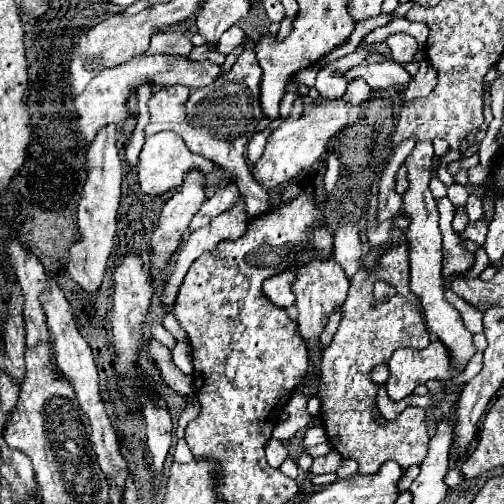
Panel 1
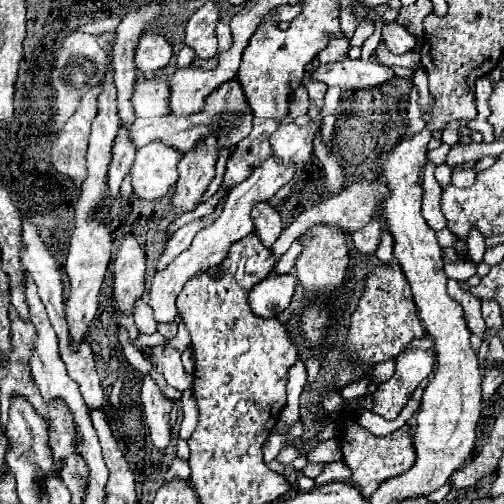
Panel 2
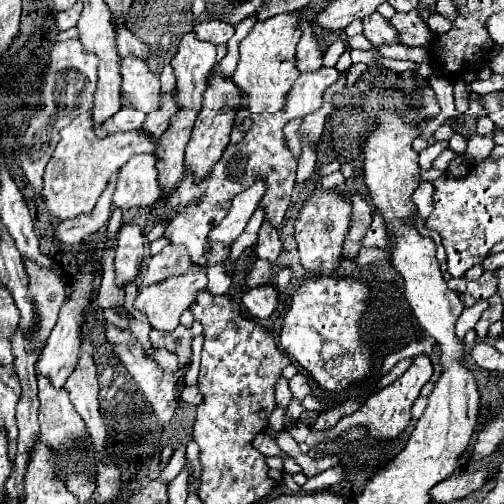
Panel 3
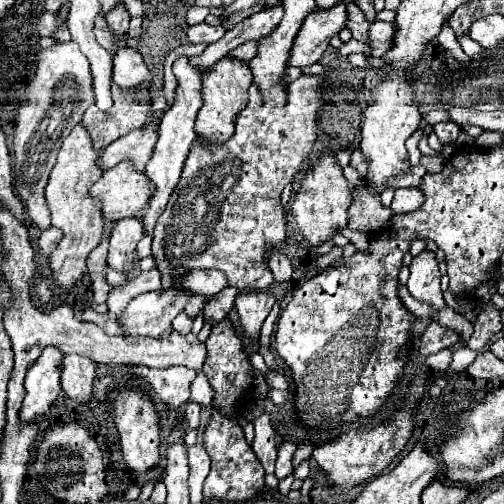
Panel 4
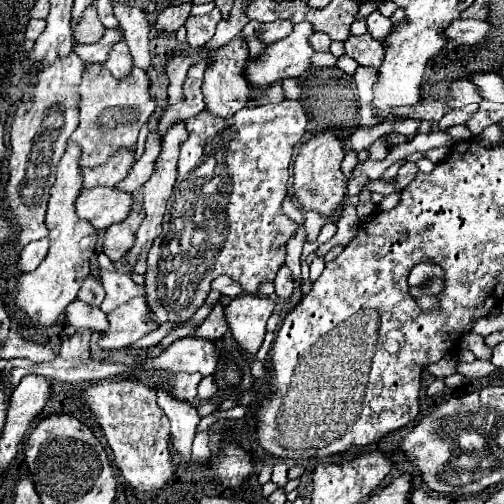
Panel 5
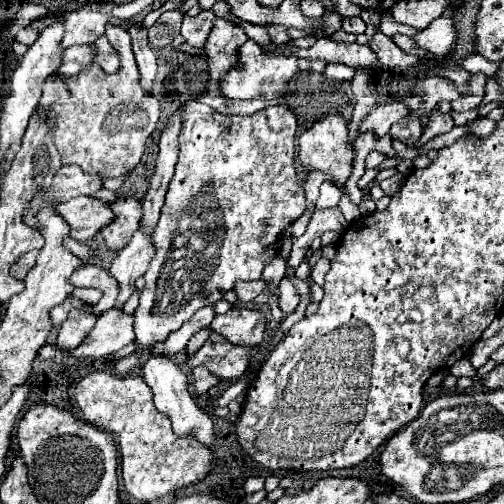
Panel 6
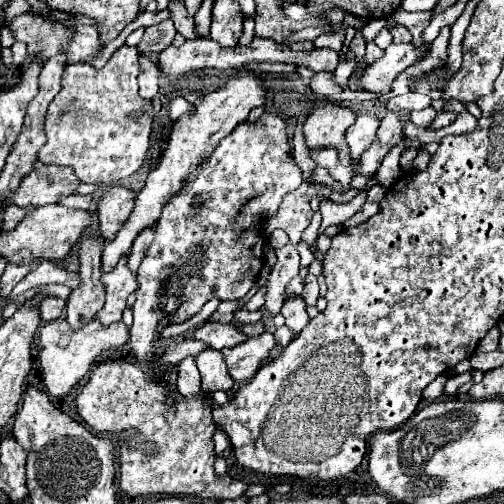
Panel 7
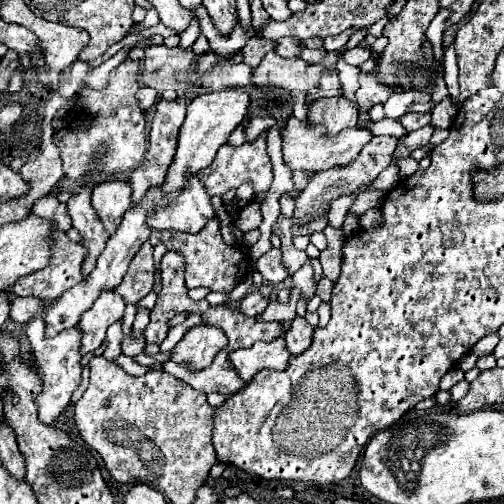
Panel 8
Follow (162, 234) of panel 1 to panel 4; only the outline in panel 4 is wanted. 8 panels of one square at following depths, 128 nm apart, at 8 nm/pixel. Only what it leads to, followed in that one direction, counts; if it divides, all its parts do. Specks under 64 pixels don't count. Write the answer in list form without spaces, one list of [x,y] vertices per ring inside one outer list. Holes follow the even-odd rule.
[[[224,56],[214,64],[212,70],[202,74],[202,96],[204,104],[198,110],[196,134],[206,142],[222,144],[234,134],[234,118],[248,104],[248,88],[252,84],[252,74],[246,60]]]

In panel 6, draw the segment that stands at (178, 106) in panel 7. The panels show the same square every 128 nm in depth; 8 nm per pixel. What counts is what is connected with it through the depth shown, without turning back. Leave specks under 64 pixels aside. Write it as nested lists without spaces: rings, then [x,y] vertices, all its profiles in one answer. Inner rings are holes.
[[[190,100],[184,104],[184,112],[180,114],[180,156],[178,156],[178,164],[176,164],[176,172],[174,178],[170,182],[168,194],[166,194],[166,202],[162,208],[162,216],[160,222],[152,234],[152,246],[156,250],[144,280],[146,286],[140,294],[140,304],[134,310],[134,332],[136,332],[136,352],[142,350],[150,350],[154,348],[158,342],[164,342],[168,338],[170,332],[176,332],[184,322],[188,322],[196,310],[200,310],[206,304],[214,304],[218,300],[224,298],[224,294],[228,290],[234,290],[234,282],[238,280],[260,280],[264,268],[272,262],[272,258],[278,254],[276,248],[280,248],[280,232],[286,232],[286,228],[290,228],[290,224],[294,222],[294,218],[300,218],[304,212],[304,188],[302,182],[298,178],[298,170],[296,170],[296,156],[294,156],[294,138],[296,138],[296,116],[286,108],[286,106],[268,106],[252,116],[228,116],[228,114],[220,114],[214,108],[198,102],[198,100]],[[150,356],[144,364],[142,364],[142,378],[144,382],[150,386],[152,394],[154,394],[154,404],[158,408],[158,412],[166,412],[172,420],[172,428],[176,434],[188,434],[192,432],[196,439],[206,447],[211,447],[216,438],[214,432],[214,420],[208,412],[204,412],[202,408],[196,406],[192,392],[190,392],[190,378],[188,372],[182,370],[176,362],[172,362],[166,356]]]

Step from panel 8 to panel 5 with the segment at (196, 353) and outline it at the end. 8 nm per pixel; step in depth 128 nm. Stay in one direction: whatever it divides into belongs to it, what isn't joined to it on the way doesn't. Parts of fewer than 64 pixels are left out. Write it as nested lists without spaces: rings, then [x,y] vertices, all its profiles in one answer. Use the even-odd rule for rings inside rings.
[[[258,294],[238,296],[230,300],[230,304],[224,308],[224,316],[234,340],[250,354],[258,352],[272,310],[274,310],[274,302]]]

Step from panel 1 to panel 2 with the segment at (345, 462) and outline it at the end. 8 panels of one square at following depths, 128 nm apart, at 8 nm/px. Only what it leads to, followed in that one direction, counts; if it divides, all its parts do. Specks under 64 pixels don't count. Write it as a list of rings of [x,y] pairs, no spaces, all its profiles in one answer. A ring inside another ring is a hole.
[[[334,462],[334,464],[326,464],[322,474],[316,476],[314,482],[318,486],[330,484],[330,482],[350,482],[350,476],[352,476],[352,472],[344,462]]]

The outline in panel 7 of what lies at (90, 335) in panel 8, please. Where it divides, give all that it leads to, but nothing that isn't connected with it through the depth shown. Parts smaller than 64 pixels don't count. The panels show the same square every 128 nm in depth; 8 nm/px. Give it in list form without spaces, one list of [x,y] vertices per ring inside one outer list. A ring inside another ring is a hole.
[[[122,258],[118,266],[104,274],[104,292],[106,292],[106,304],[104,308],[96,314],[96,320],[100,324],[110,326],[112,322],[118,322],[122,318],[122,312],[126,308],[126,298],[138,288],[136,276],[128,270],[128,260]]]

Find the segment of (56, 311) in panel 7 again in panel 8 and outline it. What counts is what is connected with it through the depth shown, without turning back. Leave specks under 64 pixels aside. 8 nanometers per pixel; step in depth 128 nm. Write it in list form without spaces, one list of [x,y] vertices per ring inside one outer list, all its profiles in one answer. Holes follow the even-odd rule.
[[[14,298],[10,302],[10,320],[14,324],[22,324],[34,316],[42,316],[44,306],[36,298]]]

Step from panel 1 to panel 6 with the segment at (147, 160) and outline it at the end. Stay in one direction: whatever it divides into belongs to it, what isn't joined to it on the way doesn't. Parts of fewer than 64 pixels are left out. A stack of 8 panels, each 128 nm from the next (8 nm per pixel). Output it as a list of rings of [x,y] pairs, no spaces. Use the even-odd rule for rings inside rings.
[[[78,196],[62,202],[54,206],[54,212],[66,220],[66,224],[70,226],[70,238],[78,242],[92,238],[112,220],[110,206],[90,196]]]

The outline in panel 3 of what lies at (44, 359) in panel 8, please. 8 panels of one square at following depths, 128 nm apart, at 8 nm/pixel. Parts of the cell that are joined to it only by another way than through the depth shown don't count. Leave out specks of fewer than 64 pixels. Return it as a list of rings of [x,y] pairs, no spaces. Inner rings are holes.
[[[194,266],[188,274],[182,274],[182,276],[172,276],[160,284],[152,284],[148,288],[142,288],[140,294],[136,296],[134,300],[134,308],[144,312],[146,318],[148,318],[148,324],[156,330],[162,330],[162,332],[172,332],[178,322],[180,322],[180,316],[182,312],[192,304],[192,300],[196,298],[196,292],[200,290],[206,290],[206,268],[204,266]]]

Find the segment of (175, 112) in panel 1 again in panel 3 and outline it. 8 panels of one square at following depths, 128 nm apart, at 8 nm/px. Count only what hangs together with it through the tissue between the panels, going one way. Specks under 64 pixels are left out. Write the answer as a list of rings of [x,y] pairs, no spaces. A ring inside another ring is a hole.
[[[126,56],[120,60],[120,74],[122,74],[122,94],[128,96],[130,104],[142,112],[152,112],[160,106],[160,80],[148,70],[148,64],[138,56]]]

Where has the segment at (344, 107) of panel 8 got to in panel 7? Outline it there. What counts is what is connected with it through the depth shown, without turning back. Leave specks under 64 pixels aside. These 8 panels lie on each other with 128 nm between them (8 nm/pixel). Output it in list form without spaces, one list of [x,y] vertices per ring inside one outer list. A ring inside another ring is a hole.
[[[324,104],[312,110],[304,122],[304,138],[310,148],[336,148],[340,160],[348,162],[344,132],[354,124],[356,114],[350,108]]]

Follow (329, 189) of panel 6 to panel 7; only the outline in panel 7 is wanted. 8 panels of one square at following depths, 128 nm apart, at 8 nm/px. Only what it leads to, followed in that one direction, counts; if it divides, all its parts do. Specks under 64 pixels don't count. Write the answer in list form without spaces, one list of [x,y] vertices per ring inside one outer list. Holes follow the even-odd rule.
[[[314,212],[310,226],[308,226],[308,228],[304,230],[304,234],[302,234],[302,242],[304,242],[304,244],[308,244],[308,246],[314,246],[314,244],[316,244],[316,240],[318,240],[318,230],[320,230],[320,222],[322,222],[320,212]]]

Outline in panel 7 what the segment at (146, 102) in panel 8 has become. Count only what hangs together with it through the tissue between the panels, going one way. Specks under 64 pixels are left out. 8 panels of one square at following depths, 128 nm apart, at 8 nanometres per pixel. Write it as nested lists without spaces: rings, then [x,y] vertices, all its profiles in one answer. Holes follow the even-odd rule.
[[[140,54],[140,74],[138,74],[138,84],[140,84],[140,96],[146,100],[152,100],[158,92],[158,68],[154,62],[150,62],[148,56]]]

